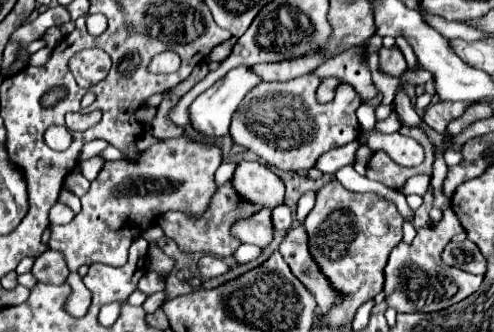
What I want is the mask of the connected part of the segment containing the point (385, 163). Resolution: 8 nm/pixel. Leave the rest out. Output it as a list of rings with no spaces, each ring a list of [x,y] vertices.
[[[400,127],[398,133],[408,135],[412,139],[416,139],[424,151],[426,151],[426,159],[418,165],[418,167],[400,167],[398,163],[394,163],[384,151],[376,151],[374,157],[370,159],[368,167],[366,167],[366,177],[371,180],[380,181],[392,189],[400,189],[408,177],[418,175],[418,173],[432,173],[432,163],[434,163],[434,153],[432,153],[432,143],[426,139],[426,135],[420,129],[408,129],[408,127]]]

